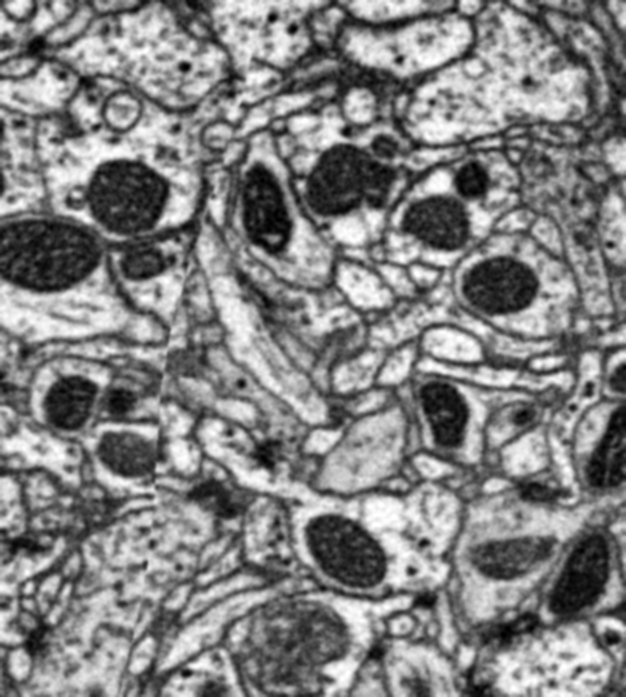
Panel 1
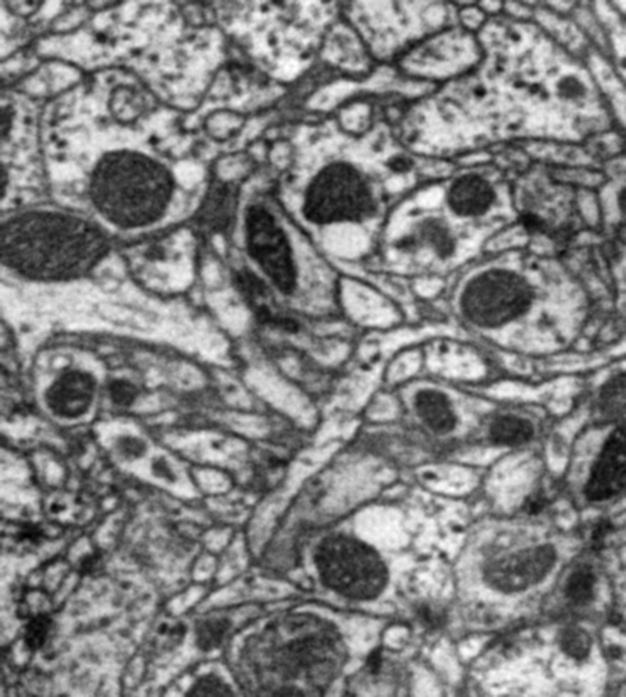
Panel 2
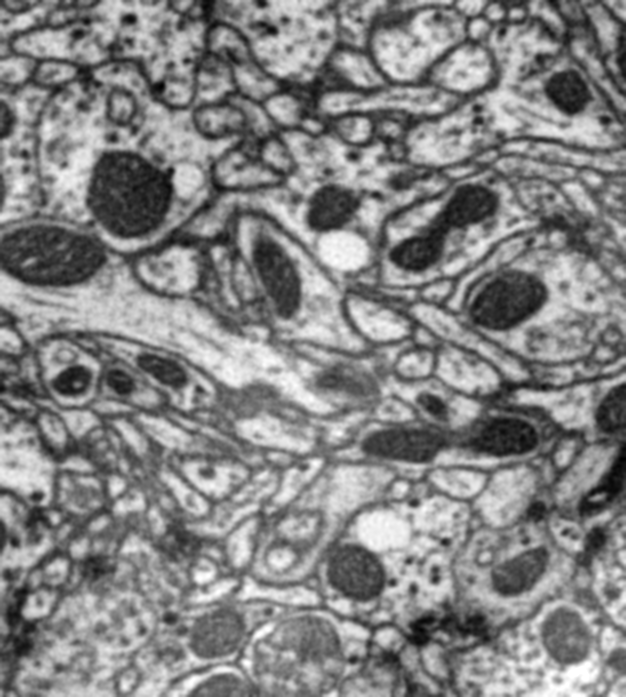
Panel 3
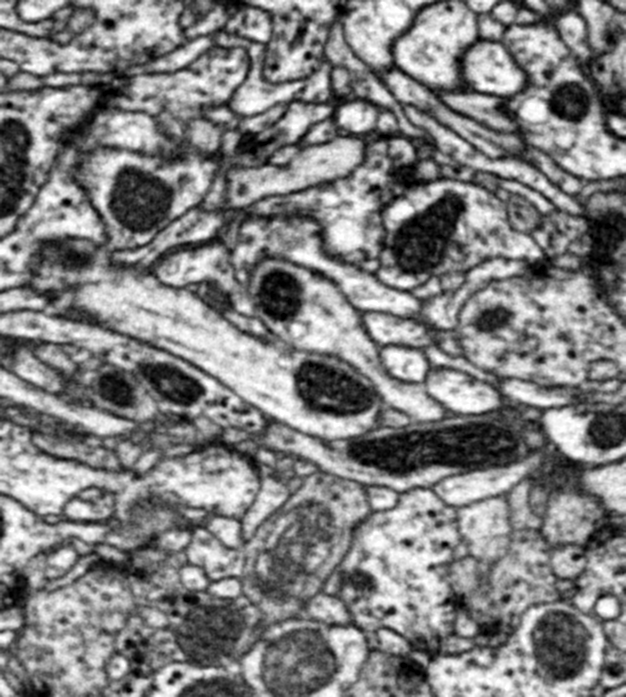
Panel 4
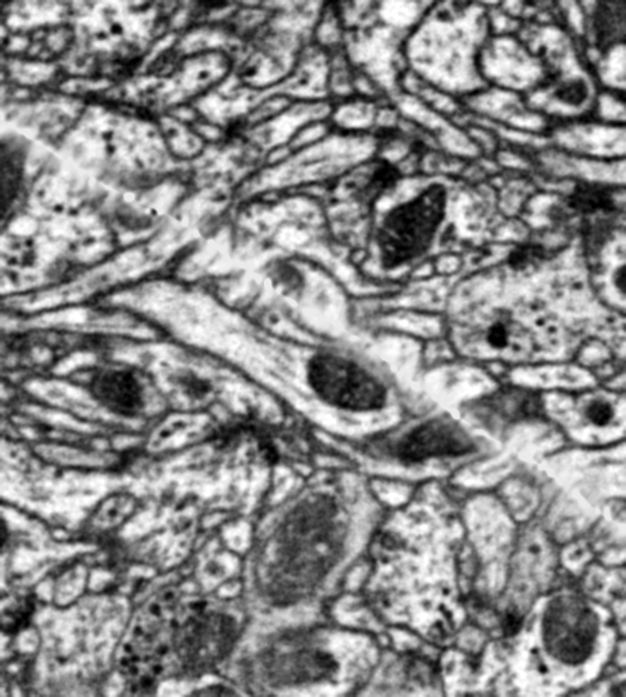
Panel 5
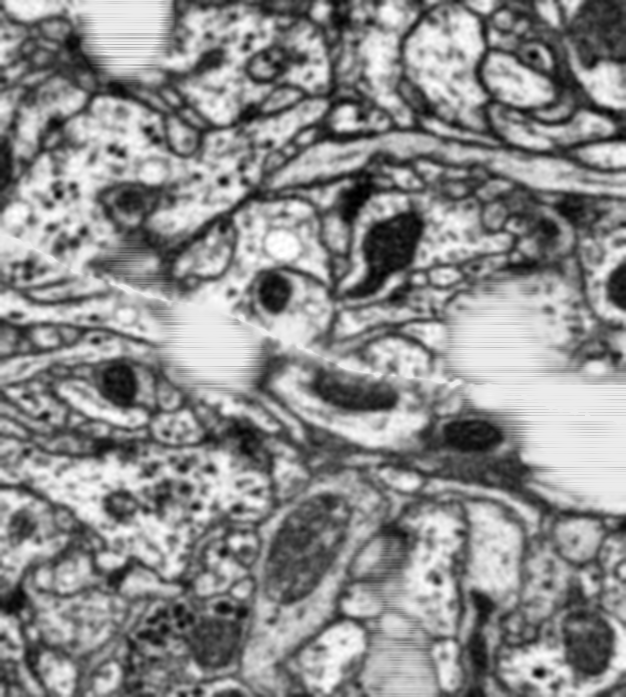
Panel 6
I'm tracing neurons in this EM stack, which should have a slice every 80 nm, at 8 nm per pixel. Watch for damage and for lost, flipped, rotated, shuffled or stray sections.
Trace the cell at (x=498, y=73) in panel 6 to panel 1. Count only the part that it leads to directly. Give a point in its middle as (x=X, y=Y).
(x=403, y=51)

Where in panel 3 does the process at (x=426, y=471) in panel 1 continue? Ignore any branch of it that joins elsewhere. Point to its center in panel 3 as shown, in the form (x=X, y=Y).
(x=463, y=483)

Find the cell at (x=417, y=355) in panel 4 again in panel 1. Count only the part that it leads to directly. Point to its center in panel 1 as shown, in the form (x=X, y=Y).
(x=399, y=365)

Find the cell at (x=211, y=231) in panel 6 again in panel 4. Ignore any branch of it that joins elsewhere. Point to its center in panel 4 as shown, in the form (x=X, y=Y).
(x=213, y=263)

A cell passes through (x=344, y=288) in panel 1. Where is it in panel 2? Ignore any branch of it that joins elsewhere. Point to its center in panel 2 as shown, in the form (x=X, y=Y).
(x=361, y=302)

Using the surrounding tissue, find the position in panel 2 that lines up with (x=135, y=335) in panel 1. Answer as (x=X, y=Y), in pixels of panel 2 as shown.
(x=137, y=324)

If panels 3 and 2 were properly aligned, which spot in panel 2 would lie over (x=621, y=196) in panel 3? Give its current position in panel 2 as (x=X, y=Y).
(x=607, y=202)

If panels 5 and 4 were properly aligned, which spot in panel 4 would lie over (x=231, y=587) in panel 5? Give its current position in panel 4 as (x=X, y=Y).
(x=233, y=587)

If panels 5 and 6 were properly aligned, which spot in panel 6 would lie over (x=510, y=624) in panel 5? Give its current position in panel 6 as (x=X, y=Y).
(x=522, y=629)

